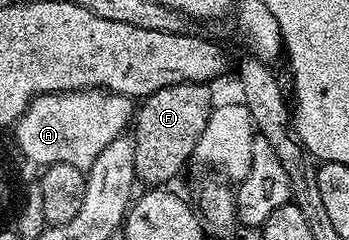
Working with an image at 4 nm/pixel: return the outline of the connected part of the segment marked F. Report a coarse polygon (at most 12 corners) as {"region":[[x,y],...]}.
{"region":[[179,82],[134,118],[134,168],[163,187],[193,161],[212,88]]}

